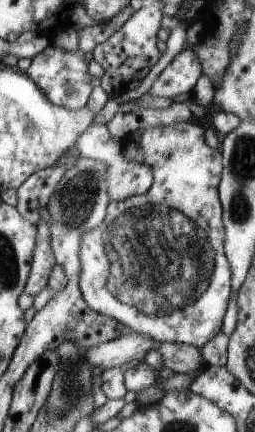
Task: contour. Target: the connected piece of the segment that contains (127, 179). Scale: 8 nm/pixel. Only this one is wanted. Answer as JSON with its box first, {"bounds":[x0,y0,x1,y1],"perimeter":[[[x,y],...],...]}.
{"bounds":[75,123,154,200],"perimeter":[[[93,123],[79,135],[75,145],[80,151],[80,156],[102,160],[108,167],[108,194],[111,200],[122,200],[137,194],[145,193],[154,182],[154,173],[150,165],[128,160],[125,155],[122,140],[113,136],[107,126],[95,126]]]}

